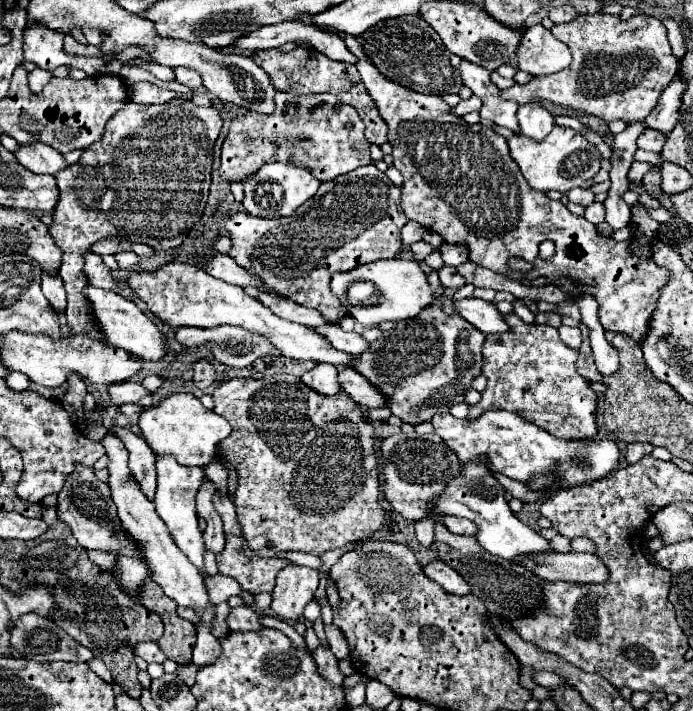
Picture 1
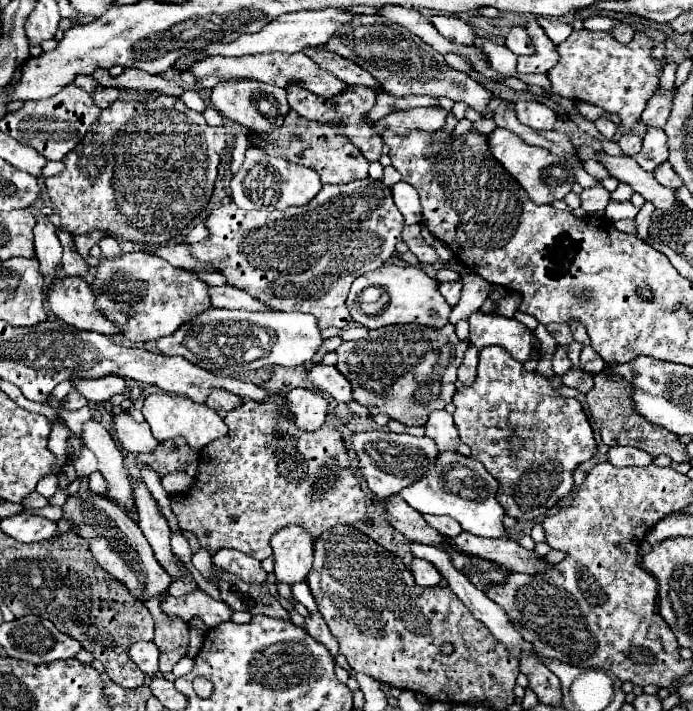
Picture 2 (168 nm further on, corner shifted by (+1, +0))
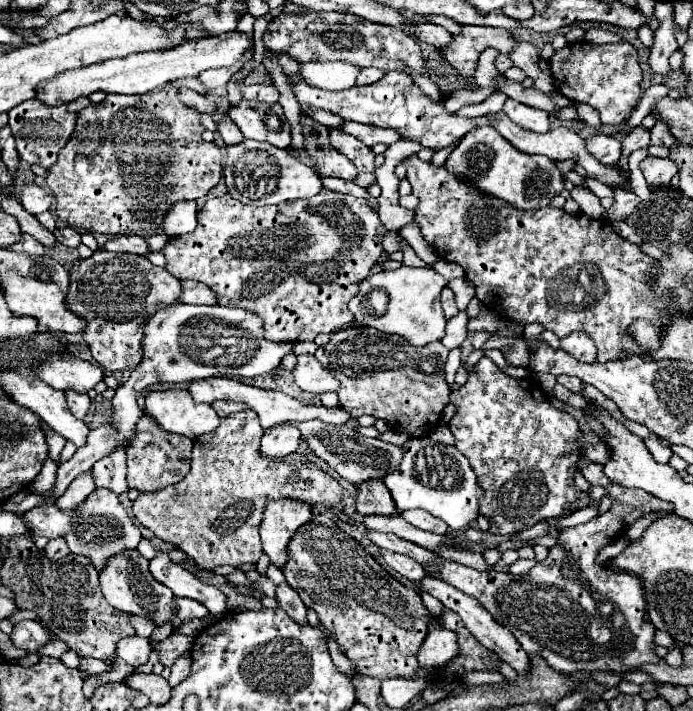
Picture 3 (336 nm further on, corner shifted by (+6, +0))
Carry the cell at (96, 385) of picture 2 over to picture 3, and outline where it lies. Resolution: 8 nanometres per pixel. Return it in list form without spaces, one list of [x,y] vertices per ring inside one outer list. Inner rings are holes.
[[[62,354],[52,356],[50,362],[38,366],[38,376],[56,390],[78,390],[80,394],[86,394],[98,382],[102,382],[106,374],[96,364],[84,362],[70,354]]]

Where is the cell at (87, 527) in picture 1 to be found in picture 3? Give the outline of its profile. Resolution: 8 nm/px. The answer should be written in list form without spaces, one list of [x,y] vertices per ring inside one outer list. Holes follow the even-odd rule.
[[[126,552],[122,554],[114,554],[106,560],[106,566],[100,572],[100,590],[104,594],[104,598],[110,602],[110,606],[114,606],[116,610],[122,612],[130,612],[130,614],[140,614],[140,616],[148,616],[152,618],[158,626],[172,620],[172,624],[176,626],[180,620],[172,616],[172,590],[166,588],[164,584],[160,584],[148,570],[148,560],[138,556],[138,558],[130,558],[126,556]]]

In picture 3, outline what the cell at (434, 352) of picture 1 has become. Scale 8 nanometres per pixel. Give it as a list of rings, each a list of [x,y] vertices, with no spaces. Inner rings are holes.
[[[354,326],[334,332],[330,342],[320,346],[314,356],[340,380],[340,406],[352,418],[364,414],[384,418],[392,430],[410,432],[418,438],[428,436],[440,422],[442,408],[450,394],[444,378],[448,348],[442,342],[430,342],[420,348],[410,346],[410,342],[398,334],[394,336],[370,326]]]

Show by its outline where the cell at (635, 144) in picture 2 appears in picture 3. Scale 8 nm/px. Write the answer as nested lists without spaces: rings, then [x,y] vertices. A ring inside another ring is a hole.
[[[596,134],[596,136],[586,140],[586,148],[600,162],[606,162],[606,164],[614,164],[614,162],[618,162],[618,158],[622,158],[622,142],[616,140],[614,136]]]

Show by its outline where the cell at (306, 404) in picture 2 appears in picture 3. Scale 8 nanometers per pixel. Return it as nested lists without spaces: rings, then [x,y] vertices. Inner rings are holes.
[[[284,422],[284,424],[272,426],[262,436],[260,452],[270,456],[270,458],[284,458],[290,452],[298,450],[300,438],[302,438],[302,432],[292,422]]]

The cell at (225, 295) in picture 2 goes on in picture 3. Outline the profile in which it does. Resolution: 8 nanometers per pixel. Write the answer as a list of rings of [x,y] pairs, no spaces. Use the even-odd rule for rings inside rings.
[[[182,280],[182,302],[186,304],[218,304],[218,294],[196,280]]]

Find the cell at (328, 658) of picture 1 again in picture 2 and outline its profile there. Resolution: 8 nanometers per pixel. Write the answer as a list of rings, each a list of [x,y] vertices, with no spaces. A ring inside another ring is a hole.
[[[309,612],[309,616],[305,618],[305,628],[307,628],[307,632],[309,632],[317,642],[321,642],[321,644],[325,644],[325,646],[329,648],[331,656],[335,656],[335,654],[339,652],[337,640],[329,634],[329,628],[327,628],[327,624],[325,624],[325,620],[323,620],[323,616],[321,616],[319,612]]]

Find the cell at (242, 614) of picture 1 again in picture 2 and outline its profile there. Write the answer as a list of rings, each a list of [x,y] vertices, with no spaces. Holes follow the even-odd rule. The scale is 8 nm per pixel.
[[[203,590],[189,592],[181,598],[173,598],[173,596],[163,598],[161,600],[161,612],[167,616],[181,618],[185,622],[189,622],[189,620],[193,620],[193,616],[197,616],[203,620],[203,624],[207,628],[215,628],[217,624],[227,622],[231,616],[231,608],[225,602],[213,600]]]

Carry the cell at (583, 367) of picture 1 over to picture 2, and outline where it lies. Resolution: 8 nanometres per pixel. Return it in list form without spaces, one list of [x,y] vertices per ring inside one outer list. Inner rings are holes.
[[[571,370],[571,372],[567,372],[563,378],[563,384],[565,386],[569,386],[569,388],[577,388],[579,392],[583,392],[583,394],[587,394],[589,390],[591,390],[591,386],[593,386],[593,376],[591,374],[585,374],[585,372],[579,372],[579,370]]]

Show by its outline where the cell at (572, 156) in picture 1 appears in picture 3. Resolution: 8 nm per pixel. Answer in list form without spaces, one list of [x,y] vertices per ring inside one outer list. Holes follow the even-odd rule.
[[[492,126],[474,128],[448,156],[446,166],[452,174],[470,178],[482,192],[502,198],[508,204],[522,210],[538,210],[548,204],[540,200],[550,200],[564,190],[564,176],[558,170],[556,162],[546,156],[528,156],[520,150],[514,150],[506,138],[502,138]]]

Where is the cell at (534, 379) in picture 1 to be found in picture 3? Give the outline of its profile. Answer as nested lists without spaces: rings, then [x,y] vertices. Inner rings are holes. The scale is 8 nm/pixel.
[[[482,356],[472,368],[468,382],[450,392],[450,402],[456,406],[456,414],[448,426],[456,438],[456,448],[468,458],[472,470],[478,474],[478,484],[486,492],[486,498],[480,502],[480,514],[490,520],[490,530],[494,534],[522,532],[536,522],[562,516],[568,510],[578,510],[590,504],[590,498],[574,486],[576,458],[582,456],[582,446],[574,452],[568,452],[566,448],[572,438],[582,438],[578,422],[572,414],[552,406],[538,382],[512,378],[490,358]]]

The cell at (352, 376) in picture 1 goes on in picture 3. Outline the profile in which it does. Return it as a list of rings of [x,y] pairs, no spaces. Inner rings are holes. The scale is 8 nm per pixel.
[[[308,354],[298,356],[298,364],[294,368],[294,380],[302,390],[310,394],[324,394],[338,390],[338,380],[314,356]]]

